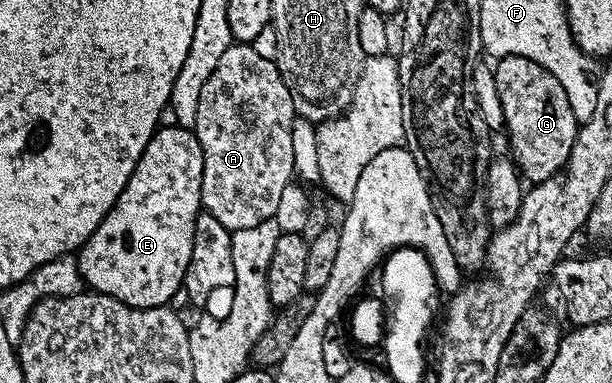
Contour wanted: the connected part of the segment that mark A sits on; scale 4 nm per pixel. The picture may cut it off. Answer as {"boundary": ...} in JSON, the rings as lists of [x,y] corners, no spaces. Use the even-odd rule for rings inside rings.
{"boundary":[[[249,44],[228,45],[214,59],[210,70],[211,75],[203,78],[203,87],[199,90],[193,127],[203,153],[201,206],[220,224],[225,224],[227,230],[251,228],[275,217],[281,191],[293,181],[297,115],[292,93],[274,61],[257,56]]]}

